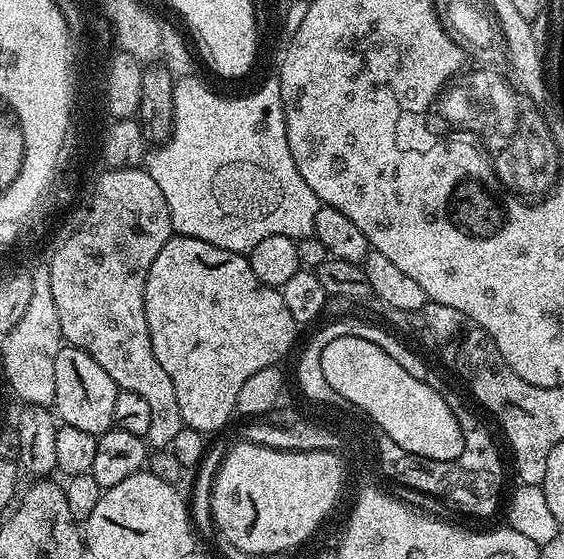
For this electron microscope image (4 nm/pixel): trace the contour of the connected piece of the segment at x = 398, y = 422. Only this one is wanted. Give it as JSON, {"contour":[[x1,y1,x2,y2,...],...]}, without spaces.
{"contour":[[346,338,343,342,337,342,335,340,332,351,329,352,329,356,325,359,324,376,330,377,330,382,336,385,337,390,341,395,347,397,354,397,354,402,358,403,358,406,364,408,364,412,368,412,372,415,381,427,388,431,388,436,399,438,402,441,402,446,410,446,417,448,418,454,421,458,430,458,433,454,450,454,453,458,458,458,462,452,462,436,460,430,450,430,450,418,452,414,442,414,442,406,434,406,434,398,426,398,428,396,429,385,421,382,420,380,412,379,408,374,403,375,396,370,393,364,388,364,387,358,378,358,378,350,362,350,362,338]]}

